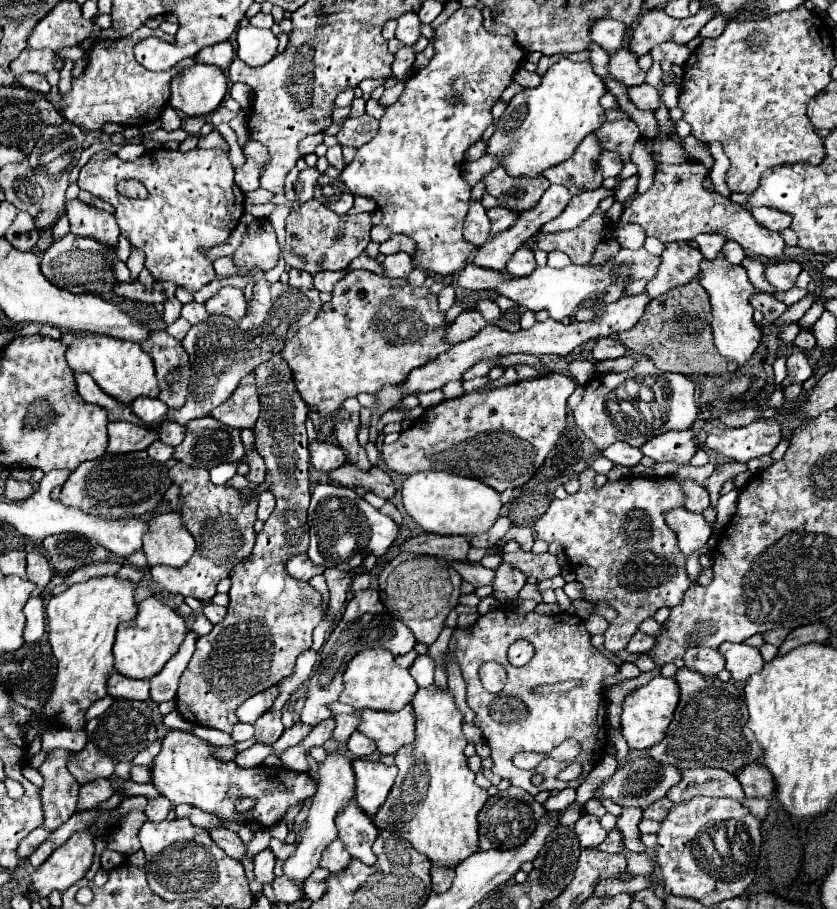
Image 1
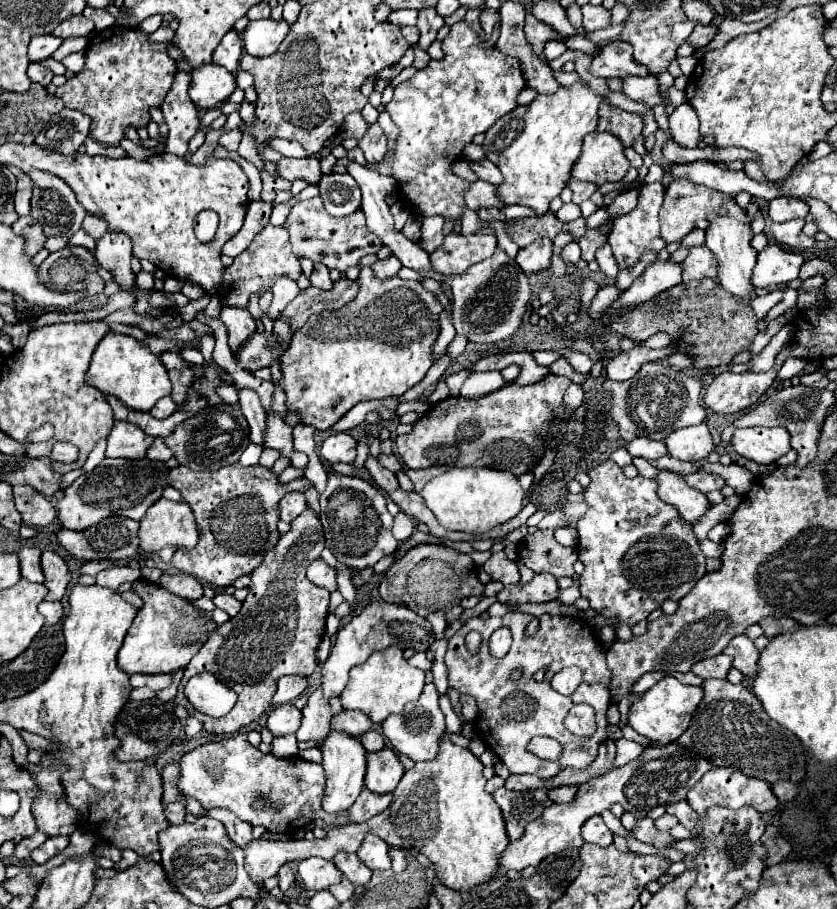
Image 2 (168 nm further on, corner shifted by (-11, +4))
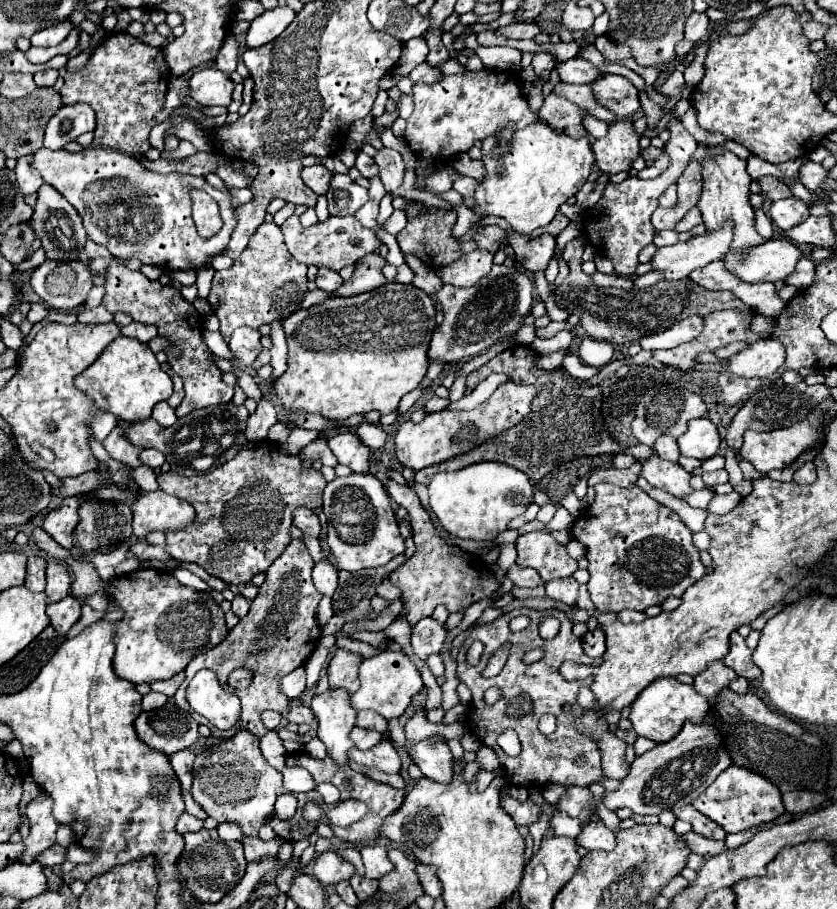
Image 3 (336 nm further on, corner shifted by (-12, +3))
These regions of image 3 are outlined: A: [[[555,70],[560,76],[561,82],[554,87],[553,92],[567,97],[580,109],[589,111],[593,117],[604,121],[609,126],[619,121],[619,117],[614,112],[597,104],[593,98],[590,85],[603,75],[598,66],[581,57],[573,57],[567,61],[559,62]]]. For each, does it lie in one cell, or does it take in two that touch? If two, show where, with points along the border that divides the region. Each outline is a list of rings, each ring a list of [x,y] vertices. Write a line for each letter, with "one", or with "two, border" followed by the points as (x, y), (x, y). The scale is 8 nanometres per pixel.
A: two, border (561, 82), (587, 83), (589, 85)

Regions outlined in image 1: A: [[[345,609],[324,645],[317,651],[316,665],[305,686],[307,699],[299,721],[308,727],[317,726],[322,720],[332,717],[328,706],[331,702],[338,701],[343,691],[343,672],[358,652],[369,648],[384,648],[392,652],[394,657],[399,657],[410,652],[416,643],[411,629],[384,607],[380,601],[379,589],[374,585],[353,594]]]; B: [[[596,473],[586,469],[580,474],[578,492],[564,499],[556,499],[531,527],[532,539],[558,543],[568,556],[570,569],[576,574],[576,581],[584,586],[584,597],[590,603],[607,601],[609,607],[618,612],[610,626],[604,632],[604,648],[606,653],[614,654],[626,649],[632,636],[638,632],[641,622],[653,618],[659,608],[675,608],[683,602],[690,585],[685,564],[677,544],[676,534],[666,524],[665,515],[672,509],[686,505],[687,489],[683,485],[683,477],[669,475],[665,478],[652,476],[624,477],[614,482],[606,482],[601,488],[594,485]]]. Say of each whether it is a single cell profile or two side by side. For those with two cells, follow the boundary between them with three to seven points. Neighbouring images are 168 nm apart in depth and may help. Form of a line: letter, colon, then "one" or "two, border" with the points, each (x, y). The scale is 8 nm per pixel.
A: one
B: one

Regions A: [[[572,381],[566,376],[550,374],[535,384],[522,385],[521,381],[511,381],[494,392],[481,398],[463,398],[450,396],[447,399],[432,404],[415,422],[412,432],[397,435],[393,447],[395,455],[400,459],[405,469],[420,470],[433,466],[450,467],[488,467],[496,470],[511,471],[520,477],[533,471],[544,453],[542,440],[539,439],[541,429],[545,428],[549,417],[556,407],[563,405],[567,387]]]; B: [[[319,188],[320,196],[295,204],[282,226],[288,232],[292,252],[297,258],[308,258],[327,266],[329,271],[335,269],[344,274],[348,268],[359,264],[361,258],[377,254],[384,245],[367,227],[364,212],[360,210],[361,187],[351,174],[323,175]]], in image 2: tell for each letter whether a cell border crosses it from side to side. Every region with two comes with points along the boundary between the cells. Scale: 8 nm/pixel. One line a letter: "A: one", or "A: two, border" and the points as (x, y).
A: one
B: two, border (320, 196), (323, 206), (330, 215), (343, 216), (357, 209), (359, 210)

